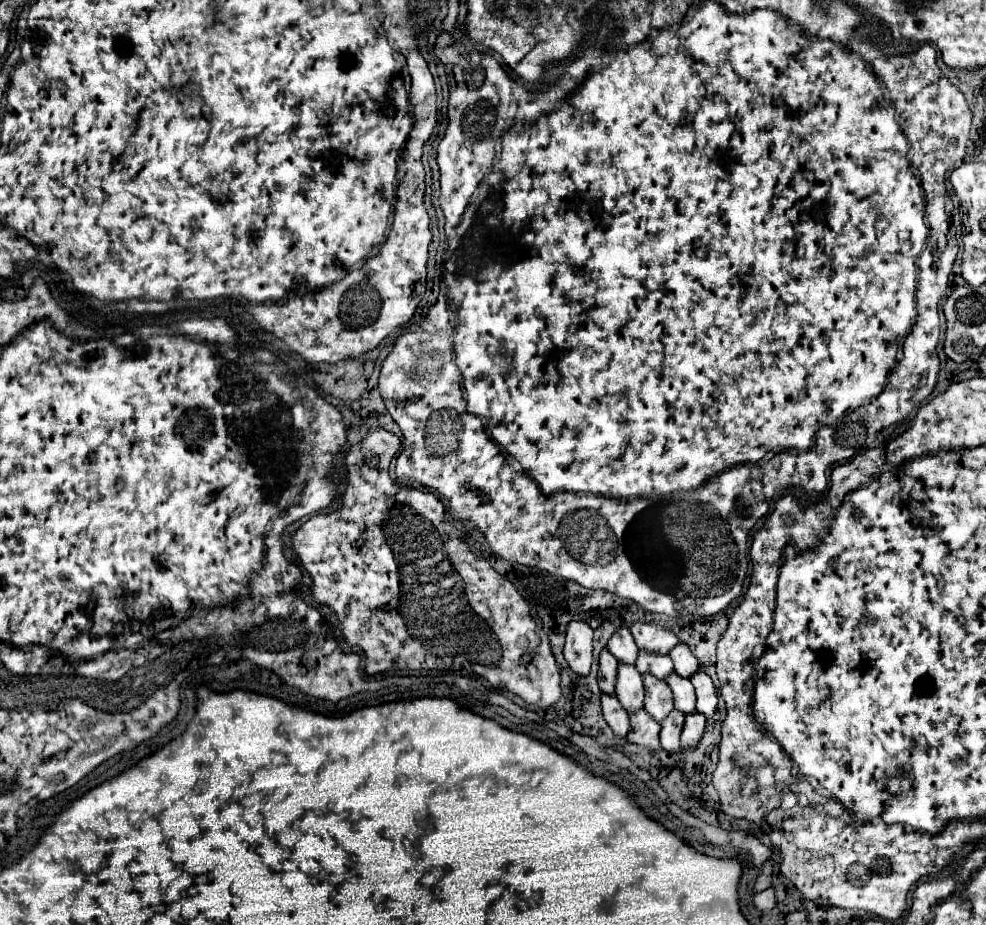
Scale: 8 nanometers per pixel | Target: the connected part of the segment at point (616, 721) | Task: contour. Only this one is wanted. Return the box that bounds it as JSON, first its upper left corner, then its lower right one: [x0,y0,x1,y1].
[602,693,630,737]

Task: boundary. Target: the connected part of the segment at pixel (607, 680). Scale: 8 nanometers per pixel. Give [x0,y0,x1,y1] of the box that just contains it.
[598,649,618,693]

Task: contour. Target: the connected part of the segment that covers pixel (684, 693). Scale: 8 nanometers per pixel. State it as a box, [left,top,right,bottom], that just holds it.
[666,671,696,713]

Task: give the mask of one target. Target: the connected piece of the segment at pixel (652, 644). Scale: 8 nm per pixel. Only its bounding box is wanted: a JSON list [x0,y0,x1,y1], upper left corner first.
[630,623,678,655]

